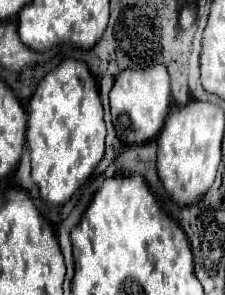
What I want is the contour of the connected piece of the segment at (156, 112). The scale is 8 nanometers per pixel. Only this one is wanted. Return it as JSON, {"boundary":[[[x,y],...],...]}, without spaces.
{"boundary":[[[157,64],[145,70],[123,70],[123,74],[115,78],[109,100],[111,100],[111,118],[121,142],[145,144],[153,140],[163,128],[163,122],[171,108],[171,86],[165,64]]]}

